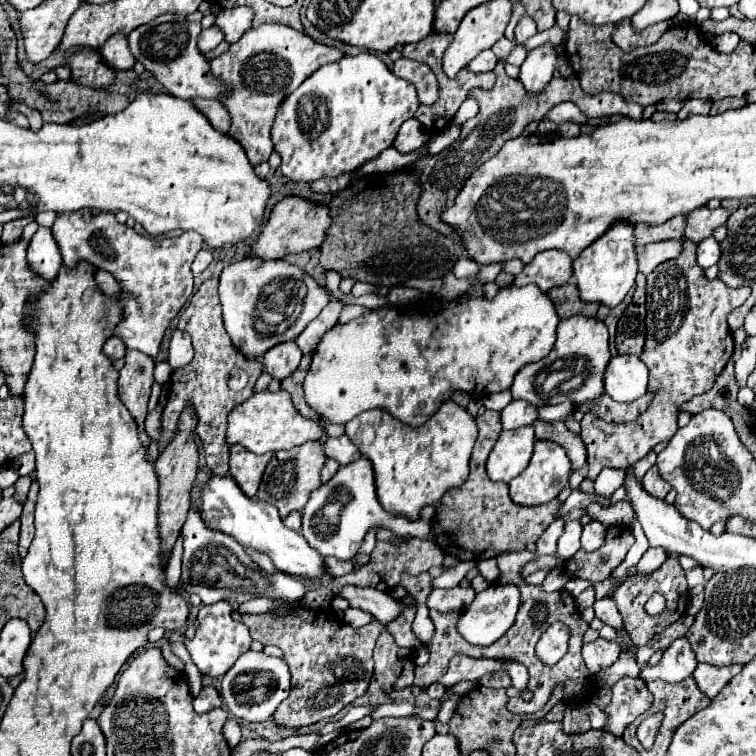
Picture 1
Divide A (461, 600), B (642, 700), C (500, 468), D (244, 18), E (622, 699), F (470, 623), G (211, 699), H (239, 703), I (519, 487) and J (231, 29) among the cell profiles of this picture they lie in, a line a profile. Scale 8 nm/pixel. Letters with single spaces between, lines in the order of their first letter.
A
B E
C
D J
F
G
H
I

